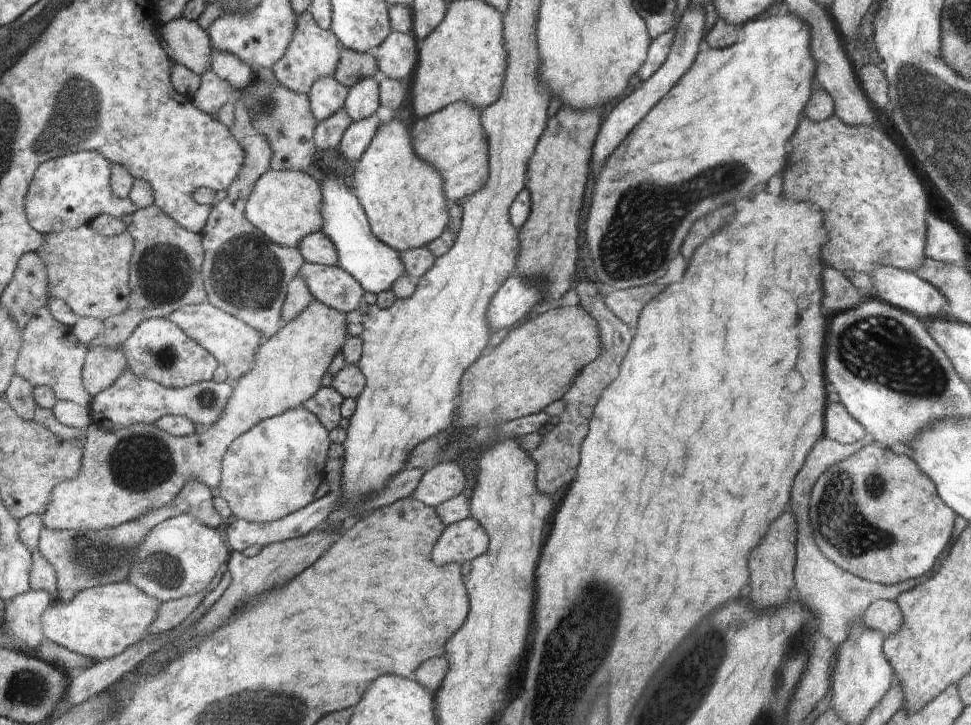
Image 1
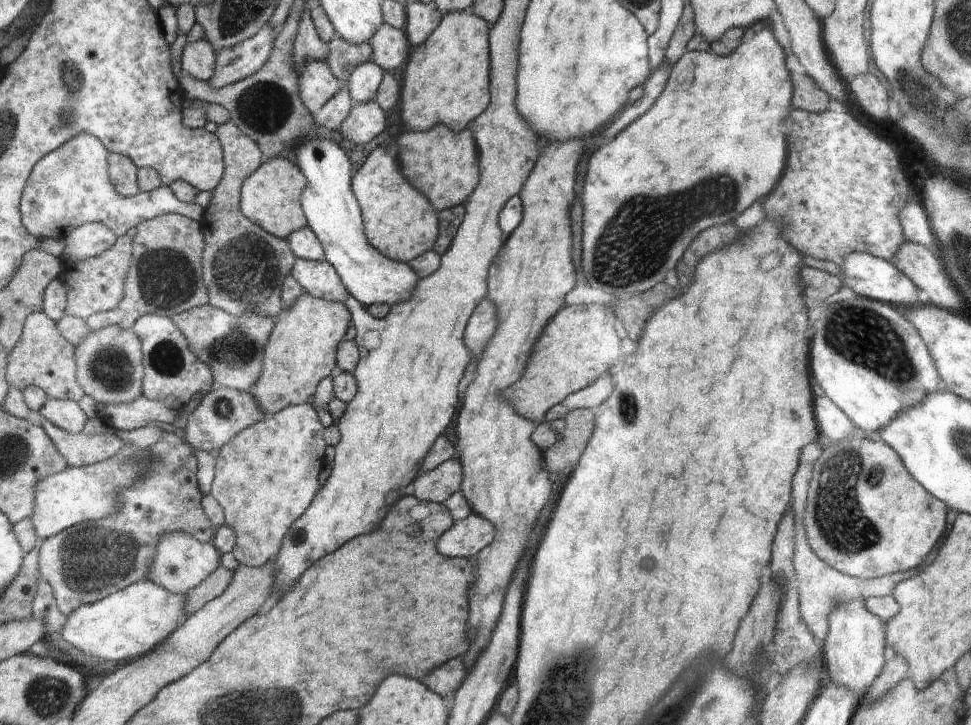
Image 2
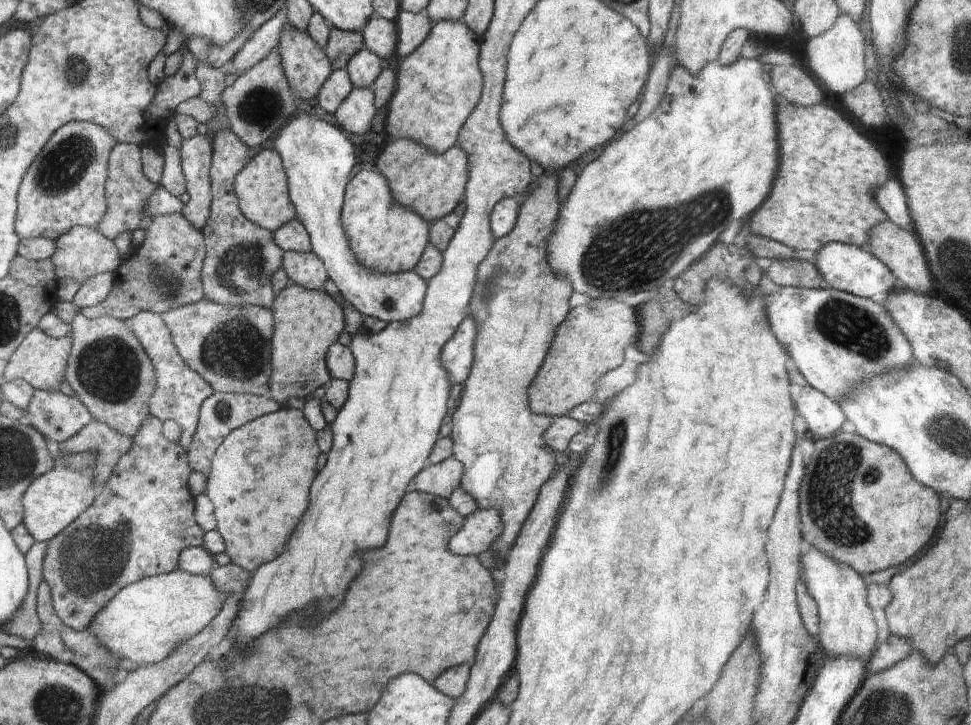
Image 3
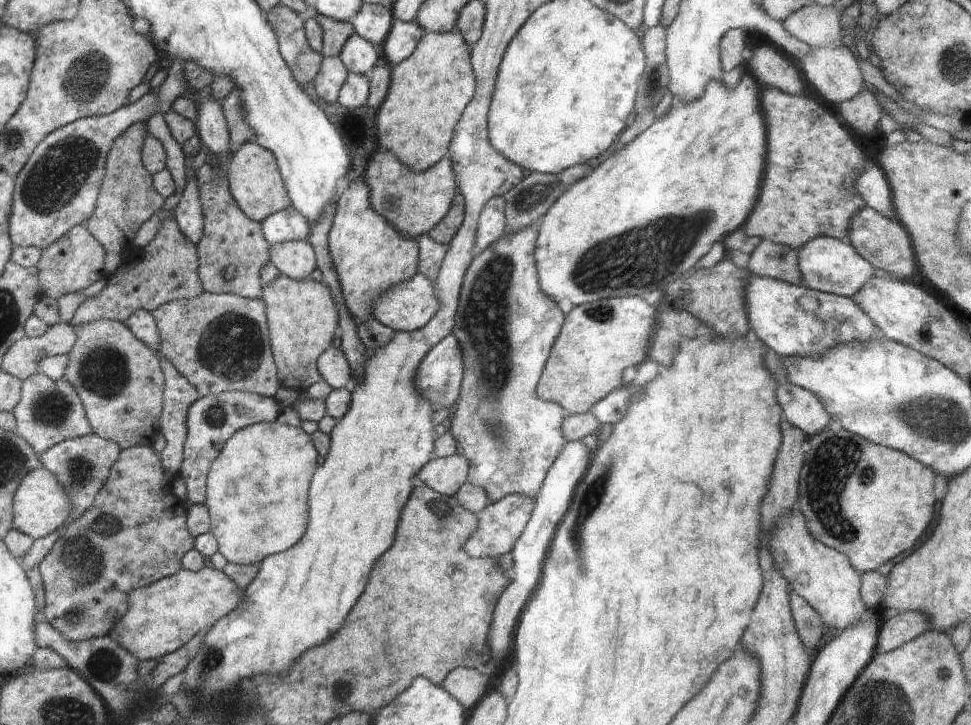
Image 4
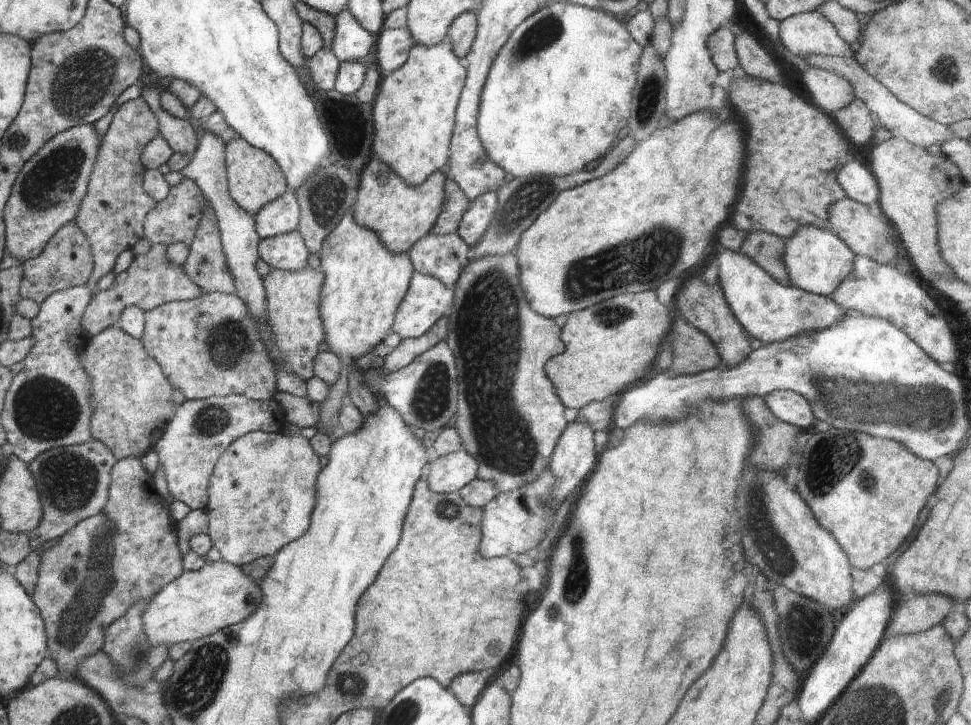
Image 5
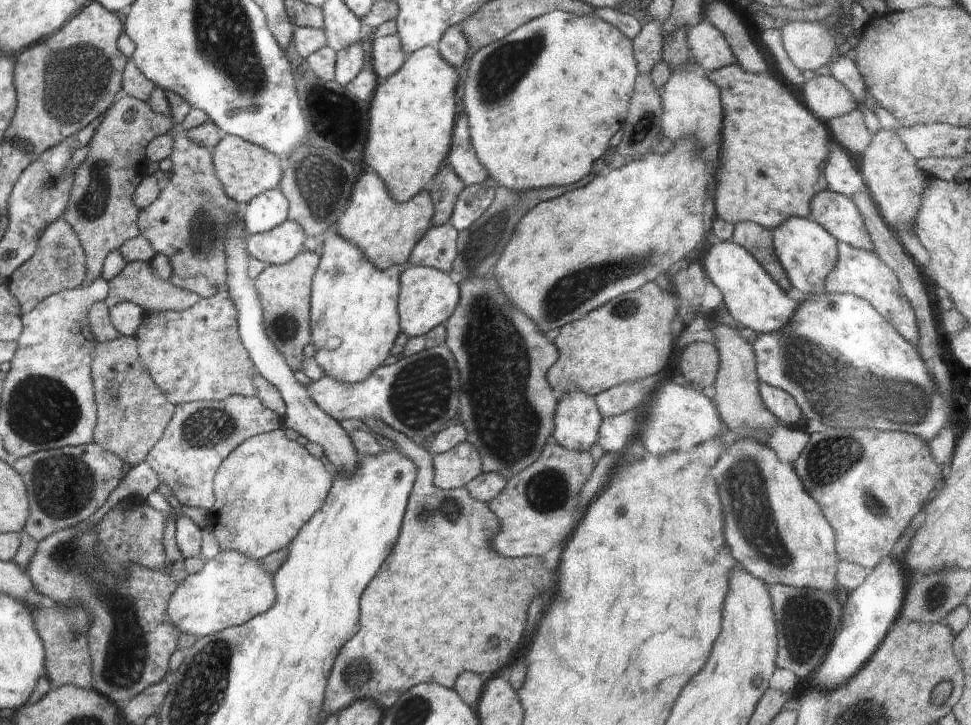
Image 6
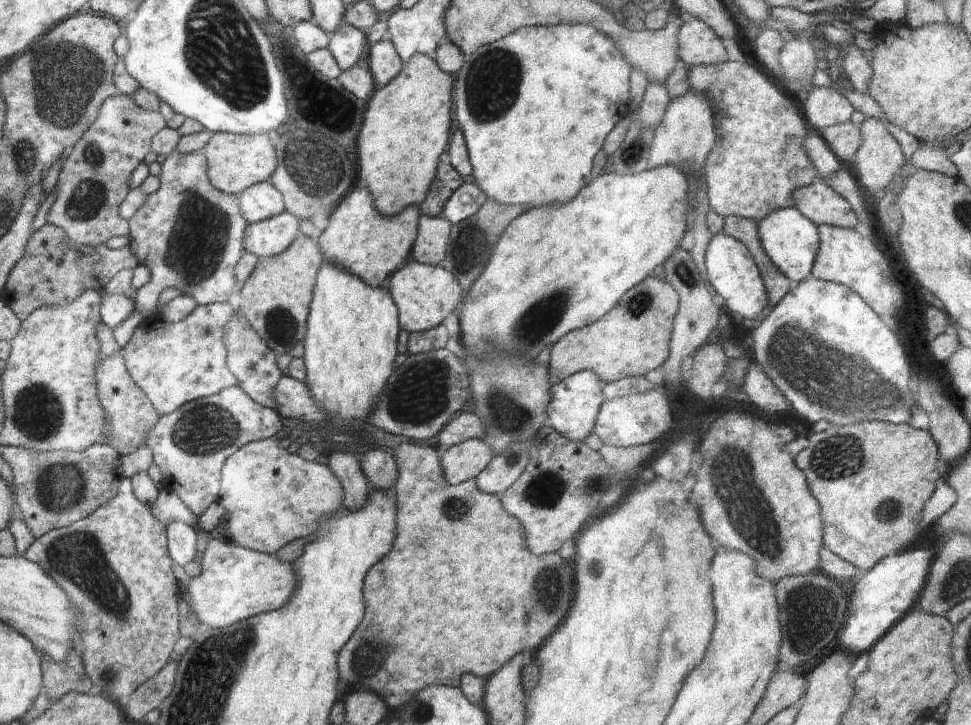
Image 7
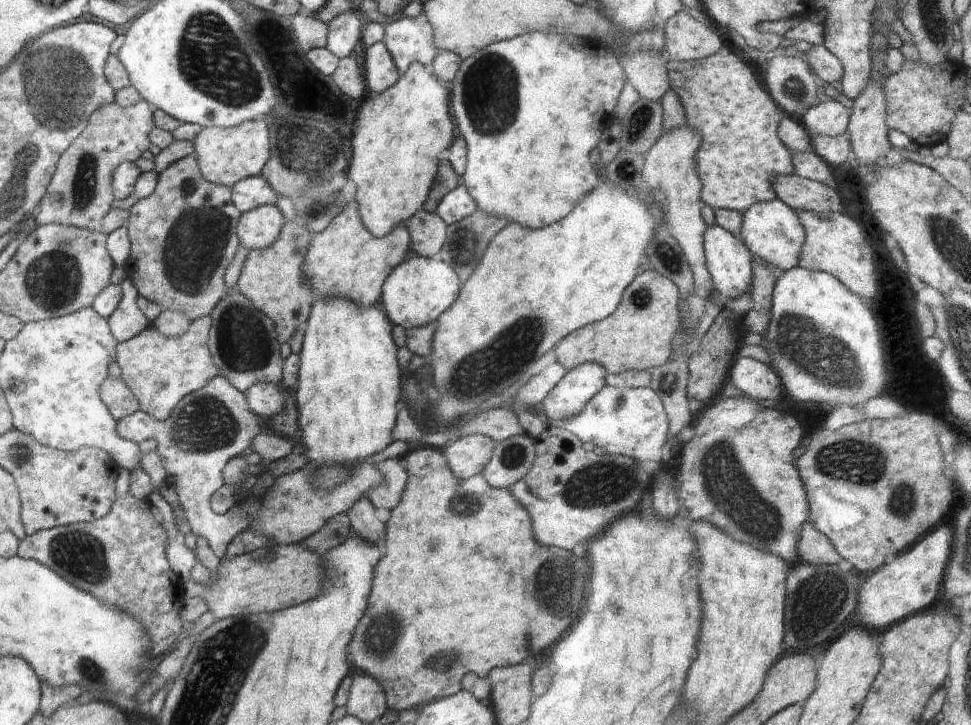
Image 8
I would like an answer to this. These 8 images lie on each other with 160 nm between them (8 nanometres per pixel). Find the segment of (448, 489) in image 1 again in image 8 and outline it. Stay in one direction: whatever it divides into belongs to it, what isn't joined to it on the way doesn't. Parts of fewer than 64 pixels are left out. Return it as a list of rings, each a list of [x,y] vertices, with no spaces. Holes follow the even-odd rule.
[[[464,435],[443,448],[446,460],[460,479],[469,479],[488,466],[496,442],[484,435]]]

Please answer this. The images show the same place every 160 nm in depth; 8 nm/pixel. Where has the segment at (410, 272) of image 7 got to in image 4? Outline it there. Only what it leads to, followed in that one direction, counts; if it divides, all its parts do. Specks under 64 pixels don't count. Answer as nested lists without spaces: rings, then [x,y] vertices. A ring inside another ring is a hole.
[[[419,271],[409,281],[383,293],[381,298],[377,299],[371,314],[374,319],[393,331],[412,332],[426,327],[428,321],[436,316],[440,308],[442,304],[438,292],[435,292],[435,284]]]

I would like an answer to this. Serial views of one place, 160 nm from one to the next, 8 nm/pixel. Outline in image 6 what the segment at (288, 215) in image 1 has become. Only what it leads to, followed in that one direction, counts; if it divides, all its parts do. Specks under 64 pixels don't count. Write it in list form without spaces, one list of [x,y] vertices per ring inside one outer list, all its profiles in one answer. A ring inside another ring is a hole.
[[[223,134],[212,152],[217,177],[225,193],[243,206],[261,192],[278,186],[284,174],[283,161],[276,153],[262,145],[245,141],[242,137]]]

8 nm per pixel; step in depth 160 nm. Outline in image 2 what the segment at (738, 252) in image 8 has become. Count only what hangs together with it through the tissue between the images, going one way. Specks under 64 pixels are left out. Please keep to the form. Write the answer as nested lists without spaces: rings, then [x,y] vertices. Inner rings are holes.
[[[863,296],[829,303],[818,310],[818,320],[810,322],[810,370],[816,384],[834,404],[864,432],[877,432],[902,409],[921,404],[924,395],[930,391],[946,391],[918,331],[906,320],[902,310],[890,303],[872,300]]]

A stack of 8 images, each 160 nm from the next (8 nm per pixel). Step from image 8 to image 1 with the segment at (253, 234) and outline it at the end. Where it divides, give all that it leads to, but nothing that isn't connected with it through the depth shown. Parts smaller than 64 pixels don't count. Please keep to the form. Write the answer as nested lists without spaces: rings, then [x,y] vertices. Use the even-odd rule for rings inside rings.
[[[305,262],[300,274],[317,301],[342,312],[358,309],[364,290],[338,264],[332,266]]]

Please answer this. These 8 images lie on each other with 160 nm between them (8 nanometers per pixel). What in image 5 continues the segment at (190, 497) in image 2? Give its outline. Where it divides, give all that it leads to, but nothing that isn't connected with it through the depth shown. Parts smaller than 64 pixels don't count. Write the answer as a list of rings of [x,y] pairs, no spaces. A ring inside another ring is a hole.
[[[126,457],[125,459],[116,460],[116,466],[112,470],[112,486],[109,488],[109,502],[107,506],[97,515],[92,515],[88,519],[81,520],[76,527],[61,536],[60,543],[56,546],[42,552],[42,563],[40,566],[39,578],[37,580],[36,590],[30,594],[34,604],[41,611],[41,616],[45,621],[45,628],[49,633],[49,649],[51,659],[63,674],[60,678],[76,678],[79,665],[87,658],[96,655],[104,646],[105,628],[109,624],[118,620],[122,615],[128,612],[129,608],[134,606],[135,602],[142,599],[151,599],[158,591],[161,591],[166,585],[177,579],[184,571],[184,558],[179,549],[177,540],[176,522],[170,514],[170,509],[166,509],[161,502],[157,493],[157,488],[153,483],[152,475],[144,470],[141,459]]]

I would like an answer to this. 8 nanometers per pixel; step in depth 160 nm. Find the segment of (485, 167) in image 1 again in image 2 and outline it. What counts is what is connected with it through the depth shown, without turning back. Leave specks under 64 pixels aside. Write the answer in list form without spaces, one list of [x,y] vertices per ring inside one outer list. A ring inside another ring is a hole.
[[[437,124],[429,131],[406,131],[394,141],[401,173],[438,211],[464,204],[480,182],[481,167],[477,143],[466,127],[459,135],[447,126]]]

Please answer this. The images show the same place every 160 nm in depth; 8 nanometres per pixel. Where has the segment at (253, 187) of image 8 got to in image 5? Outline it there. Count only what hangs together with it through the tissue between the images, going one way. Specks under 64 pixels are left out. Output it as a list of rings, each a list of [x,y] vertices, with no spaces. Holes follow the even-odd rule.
[[[287,188],[284,195],[262,207],[253,217],[256,232],[265,239],[297,230],[299,216],[294,190]]]

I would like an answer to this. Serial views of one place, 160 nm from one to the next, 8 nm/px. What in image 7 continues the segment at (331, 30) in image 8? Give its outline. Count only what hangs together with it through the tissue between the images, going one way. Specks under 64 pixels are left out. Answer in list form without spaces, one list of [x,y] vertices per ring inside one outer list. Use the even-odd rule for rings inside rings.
[[[342,22],[330,34],[327,47],[345,71],[360,60],[360,54],[368,47],[367,35],[362,29]]]

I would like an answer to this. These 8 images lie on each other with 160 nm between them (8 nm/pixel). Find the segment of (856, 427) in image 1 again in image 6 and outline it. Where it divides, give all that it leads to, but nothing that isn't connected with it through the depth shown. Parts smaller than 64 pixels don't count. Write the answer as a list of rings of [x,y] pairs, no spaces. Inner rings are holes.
[[[759,381],[759,391],[766,408],[781,424],[796,424],[802,418],[797,402],[785,390]]]

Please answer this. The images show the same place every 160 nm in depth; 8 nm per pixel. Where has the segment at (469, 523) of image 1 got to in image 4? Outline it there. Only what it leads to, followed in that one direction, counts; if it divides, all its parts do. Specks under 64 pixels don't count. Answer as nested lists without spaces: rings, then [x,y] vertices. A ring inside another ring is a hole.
[[[523,494],[506,495],[504,498],[493,499],[484,510],[476,514],[479,518],[479,527],[474,536],[467,540],[465,548],[470,550],[470,556],[493,557],[499,559],[506,552],[513,550],[516,542],[524,534],[525,528],[532,518],[535,510],[536,494],[526,496]]]

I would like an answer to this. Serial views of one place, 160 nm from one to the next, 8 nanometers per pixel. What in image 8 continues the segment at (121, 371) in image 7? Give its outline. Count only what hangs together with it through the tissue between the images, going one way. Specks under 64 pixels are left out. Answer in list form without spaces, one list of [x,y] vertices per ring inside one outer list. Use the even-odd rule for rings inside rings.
[[[106,377],[100,391],[101,399],[117,421],[132,415],[140,408],[137,397],[120,377]]]

